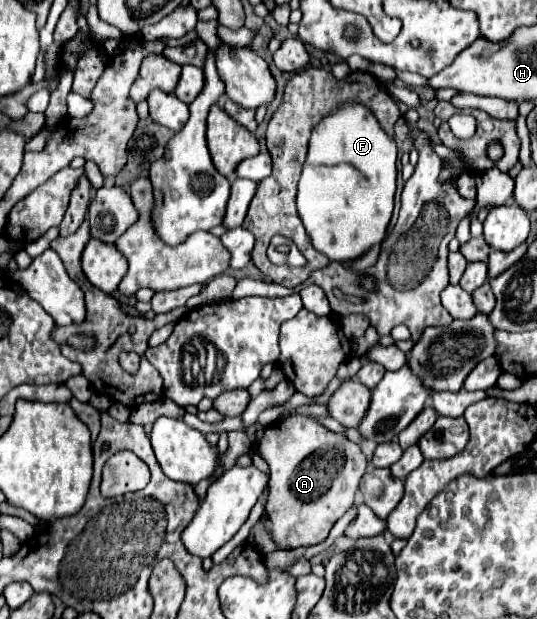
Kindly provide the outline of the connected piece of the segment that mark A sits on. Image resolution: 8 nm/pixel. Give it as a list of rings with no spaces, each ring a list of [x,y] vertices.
[[[291,417],[283,421],[275,421],[267,427],[265,437],[255,445],[255,449],[263,455],[269,465],[269,497],[267,497],[267,513],[273,529],[273,539],[281,549],[297,549],[319,545],[327,539],[331,527],[347,513],[355,503],[355,491],[359,487],[361,477],[367,473],[367,457],[359,449],[357,443],[351,443],[341,433],[333,433],[319,425],[309,417]]]

